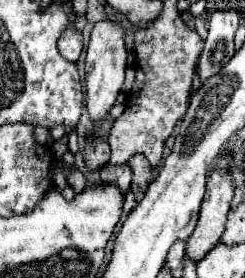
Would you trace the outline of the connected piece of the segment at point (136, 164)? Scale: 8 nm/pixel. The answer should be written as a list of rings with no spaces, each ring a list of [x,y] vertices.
[[[132,156],[130,160],[130,168],[132,168],[132,192],[136,196],[136,202],[140,202],[140,198],[146,194],[154,174],[152,174],[152,166],[148,164],[148,160],[144,156]]]

